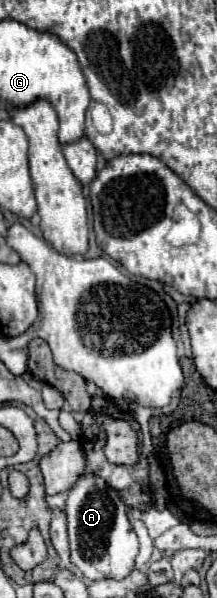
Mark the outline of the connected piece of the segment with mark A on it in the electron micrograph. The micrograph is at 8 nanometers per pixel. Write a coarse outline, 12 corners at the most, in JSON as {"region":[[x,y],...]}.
{"region":[[79,475],[65,513],[85,579],[133,571],[139,541],[123,495]]}

